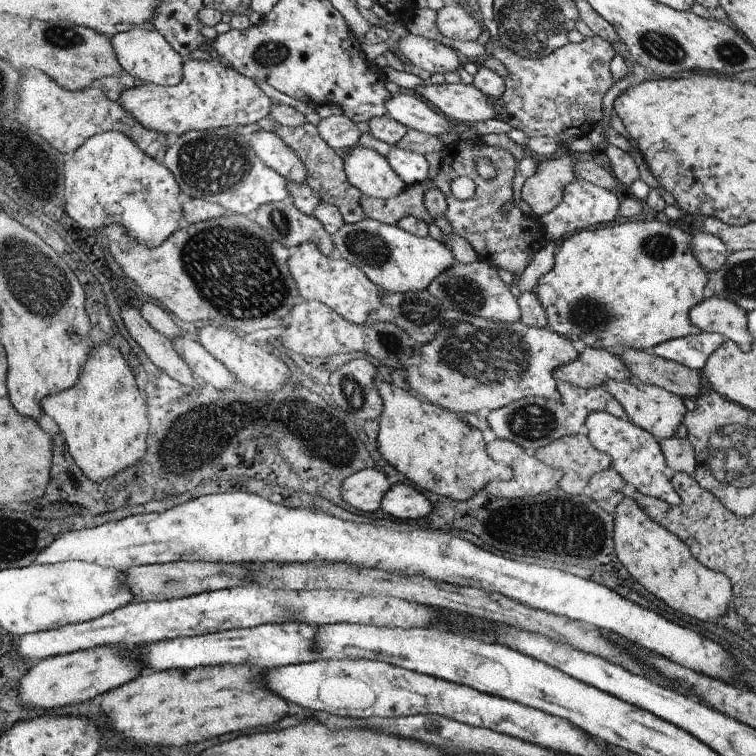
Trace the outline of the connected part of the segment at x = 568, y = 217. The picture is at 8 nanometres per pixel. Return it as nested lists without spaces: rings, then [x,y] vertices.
[[[577,178],[570,184],[567,184],[563,190],[562,202],[554,207],[548,214],[539,218],[547,240],[558,240],[568,232],[577,232],[581,228],[592,229],[596,224],[606,224],[612,222],[616,215],[619,214],[620,198],[616,191],[611,191],[587,180]]]

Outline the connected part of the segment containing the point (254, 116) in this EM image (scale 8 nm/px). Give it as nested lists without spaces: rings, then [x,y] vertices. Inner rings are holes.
[[[210,57],[210,59],[208,60],[187,60],[184,66],[184,77],[182,77],[182,80],[177,85],[165,87],[164,85],[157,85],[154,83],[144,83],[142,86],[125,90],[121,96],[121,105],[125,107],[125,109],[129,111],[131,115],[136,117],[137,121],[142,123],[142,126],[145,126],[147,129],[153,131],[163,132],[164,134],[170,134],[170,132],[173,132],[178,134],[179,136],[190,131],[217,129],[218,127],[235,128],[237,126],[240,126],[240,124],[257,123],[258,120],[262,120],[264,116],[268,116],[271,103],[271,98],[268,98],[268,95],[259,87],[259,84],[256,82],[255,79],[251,79],[250,77],[239,73],[232,67],[222,65],[217,59],[213,57]]]

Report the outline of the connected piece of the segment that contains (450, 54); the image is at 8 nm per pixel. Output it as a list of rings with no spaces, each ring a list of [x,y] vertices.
[[[410,33],[400,40],[399,49],[414,66],[434,73],[456,71],[460,60],[452,47]]]

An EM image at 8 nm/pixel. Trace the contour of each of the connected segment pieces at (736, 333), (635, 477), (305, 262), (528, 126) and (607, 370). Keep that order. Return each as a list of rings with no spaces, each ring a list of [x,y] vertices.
[[[707,295],[689,312],[691,323],[701,331],[721,334],[748,352],[754,340],[748,330],[747,310],[722,295]]]
[[[606,411],[590,413],[585,420],[588,428],[588,438],[592,446],[600,452],[611,456],[611,467],[625,480],[632,484],[638,492],[650,495],[667,503],[678,505],[680,496],[674,490],[670,479],[670,472],[661,451],[659,440],[653,437],[647,430],[636,426],[627,418],[612,416]]]
[[[302,243],[292,250],[289,270],[306,301],[321,302],[356,326],[370,321],[369,314],[381,305],[383,291],[362,270],[351,265],[346,259],[325,255],[314,243]]]
[[[489,32],[484,38],[484,42],[487,43],[486,56],[490,55],[503,62],[509,72],[505,78],[502,102],[506,106],[508,124],[512,128],[522,130],[529,137],[550,136],[561,146],[568,140],[587,136],[597,124],[602,122],[602,118],[604,118],[602,100],[604,100],[604,94],[615,83],[610,72],[610,62],[617,52],[608,41],[594,35],[586,37],[580,43],[568,42],[548,56],[533,59],[518,56],[514,51],[505,49],[498,41],[489,42],[486,40],[488,36]]]
[[[588,346],[576,360],[554,370],[553,375],[557,381],[585,389],[603,385],[610,379],[627,381],[632,378],[617,351]]]

